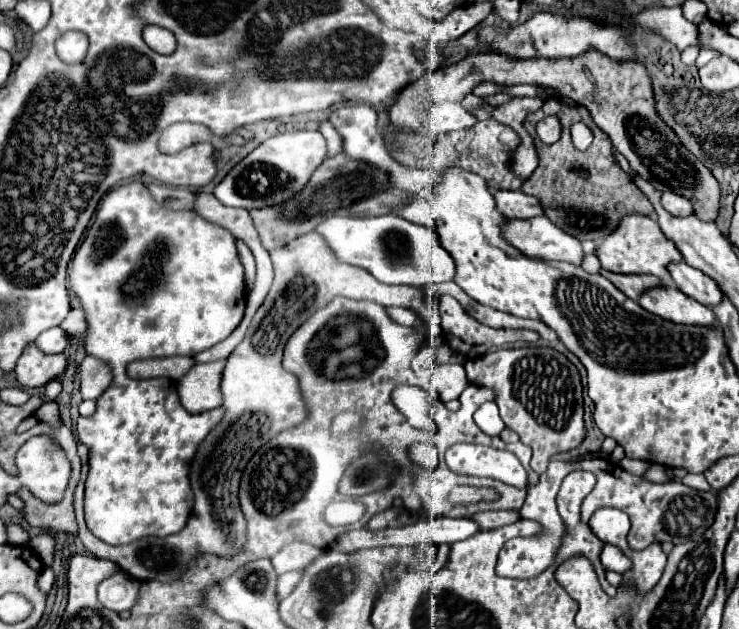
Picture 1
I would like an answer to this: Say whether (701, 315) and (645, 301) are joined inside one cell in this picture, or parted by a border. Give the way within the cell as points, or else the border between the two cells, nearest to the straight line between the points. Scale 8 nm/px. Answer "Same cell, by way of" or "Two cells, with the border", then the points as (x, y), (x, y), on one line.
Same cell, by way of (655, 309)

